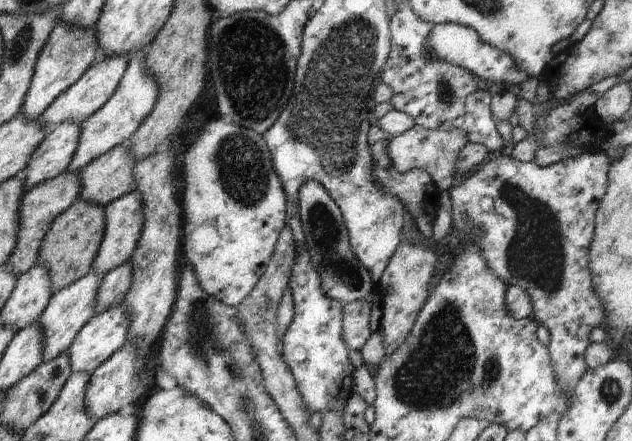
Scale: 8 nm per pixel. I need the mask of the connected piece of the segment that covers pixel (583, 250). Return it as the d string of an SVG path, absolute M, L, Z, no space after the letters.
M585 152L574 158L566 157L552 166L536 166L536 162L520 162L509 156L498 156L482 164L475 174L457 180L449 190L452 202L452 229L472 234L474 228L482 230L478 240L480 254L490 270L504 284L518 285L528 292L532 302L532 317L544 325L551 334L548 347L552 370L562 394L569 395L578 380L586 374L585 350L591 343L588 336L593 328L604 322L602 300L595 293L589 269L588 250L595 230L595 212L607 189L610 158L604 152Z

